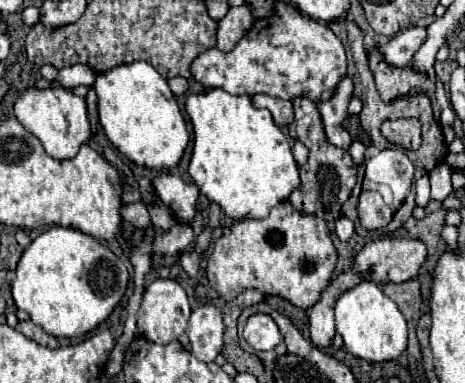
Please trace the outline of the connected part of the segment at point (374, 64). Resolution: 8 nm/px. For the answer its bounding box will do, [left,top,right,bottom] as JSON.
[367,47,441,119]

